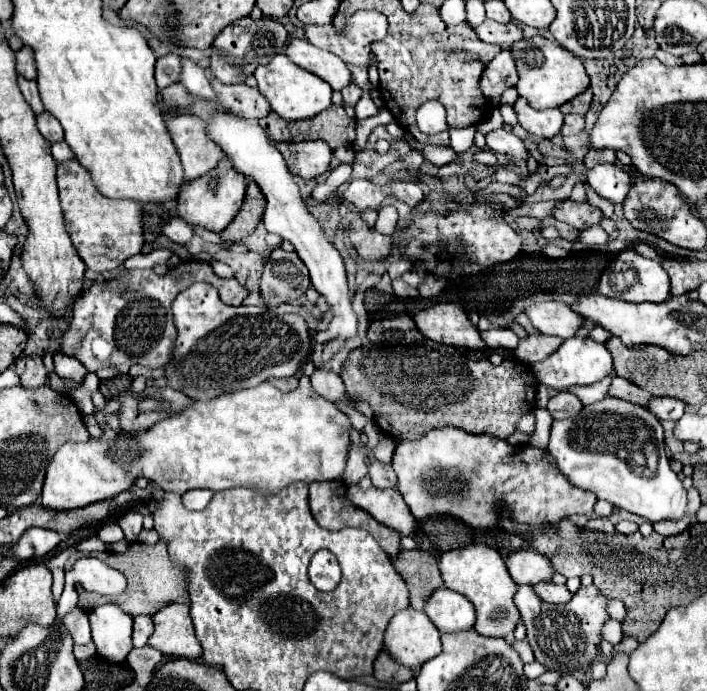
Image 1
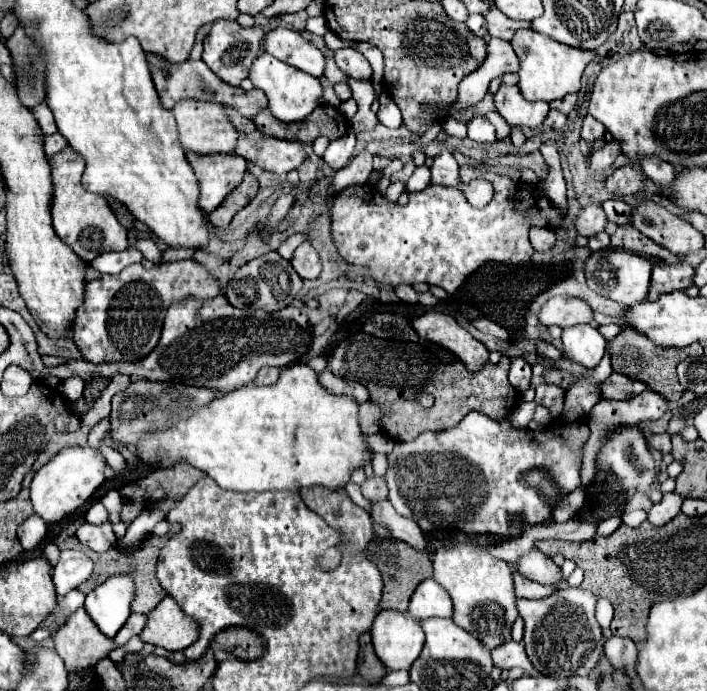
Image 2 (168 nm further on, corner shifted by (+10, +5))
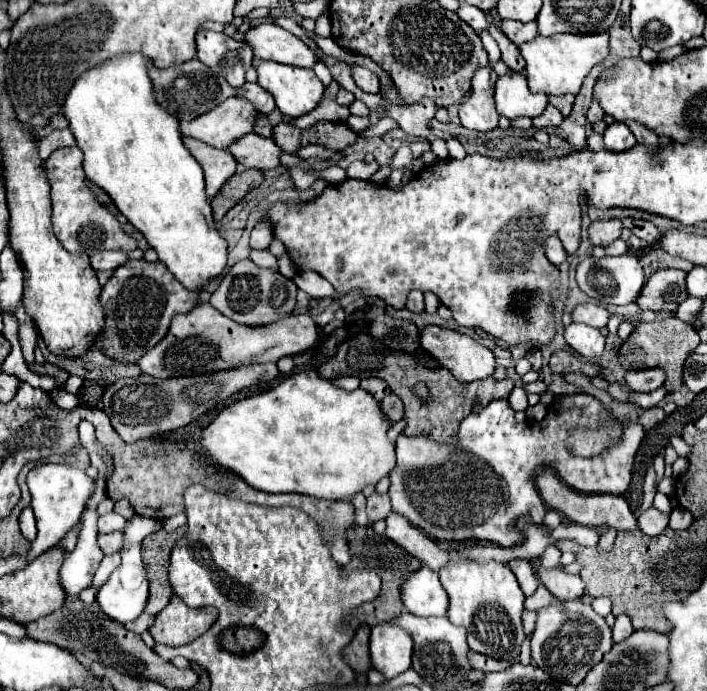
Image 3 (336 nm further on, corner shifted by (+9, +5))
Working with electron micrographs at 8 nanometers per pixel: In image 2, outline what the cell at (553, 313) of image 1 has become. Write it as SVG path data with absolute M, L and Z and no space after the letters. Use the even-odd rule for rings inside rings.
M553 297L549 299L541 311L539 311L539 323L549 327L549 325L559 325L559 327L571 327L579 323L591 323L593 311L591 307L575 297Z

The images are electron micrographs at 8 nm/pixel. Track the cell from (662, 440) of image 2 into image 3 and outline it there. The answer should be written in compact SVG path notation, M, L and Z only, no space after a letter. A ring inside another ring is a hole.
M586 393L558 395L554 403L548 405L546 417L542 421L516 421L514 409L508 405L508 399L492 401L488 407L476 407L470 417L466 417L458 431L456 445L438 445L430 437L406 437L400 435L396 441L398 463L390 473L390 499L392 511L404 515L414 527L422 529L436 541L464 541L464 539L484 539L502 547L514 547L524 541L524 533L518 531L516 519L528 517L534 525L540 525L546 513L546 505L536 489L536 471L550 467L564 485L578 493L624 493L630 485L632 461L636 449L644 437L644 429L636 423L622 423L624 433L618 443L602 451L596 457L574 457L566 449L566 437L572 427L596 427L602 419L616 419L598 399Z

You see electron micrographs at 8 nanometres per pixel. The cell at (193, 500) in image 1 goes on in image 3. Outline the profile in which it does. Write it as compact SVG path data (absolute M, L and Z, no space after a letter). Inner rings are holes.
M140 545L122 551L122 563L98 591L98 605L102 611L118 621L134 621L148 601L148 577L140 559Z

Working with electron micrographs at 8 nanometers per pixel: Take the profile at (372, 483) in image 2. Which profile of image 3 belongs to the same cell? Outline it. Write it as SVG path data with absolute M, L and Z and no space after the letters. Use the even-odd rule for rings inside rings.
M374 493L374 495L368 497L368 507L366 507L366 515L370 517L368 525L374 525L380 519L386 519L390 511L392 509L390 509L390 497L388 495Z

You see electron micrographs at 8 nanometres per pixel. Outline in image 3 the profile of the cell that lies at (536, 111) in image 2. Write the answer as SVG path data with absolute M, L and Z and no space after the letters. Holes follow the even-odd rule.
M508 71L496 79L496 107L498 113L516 119L516 117L538 117L548 105L546 93L532 93L528 81L522 73Z

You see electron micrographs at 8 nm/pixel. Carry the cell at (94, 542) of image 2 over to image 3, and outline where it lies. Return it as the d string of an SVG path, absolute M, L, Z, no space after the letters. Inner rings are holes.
M108 513L108 515L102 515L98 519L98 531L100 533L112 533L112 531L122 531L126 525L126 519L118 513Z

